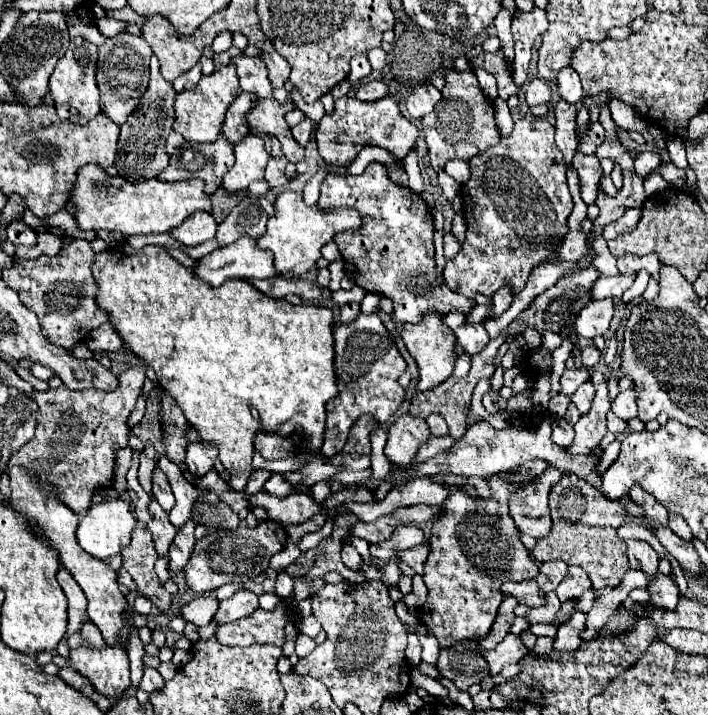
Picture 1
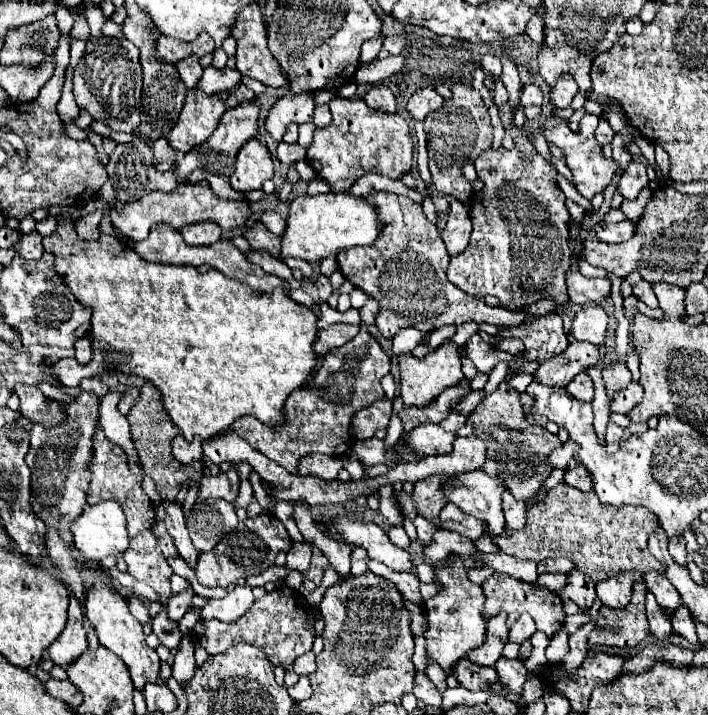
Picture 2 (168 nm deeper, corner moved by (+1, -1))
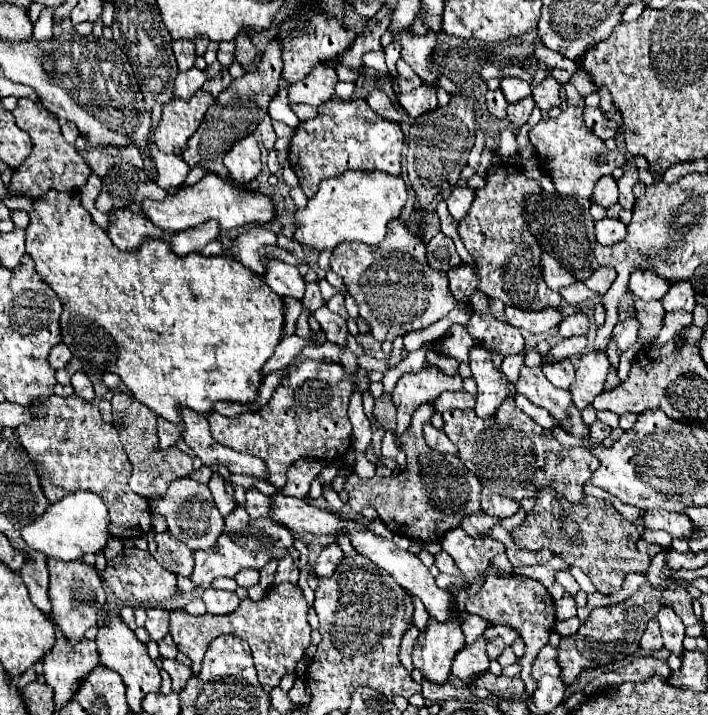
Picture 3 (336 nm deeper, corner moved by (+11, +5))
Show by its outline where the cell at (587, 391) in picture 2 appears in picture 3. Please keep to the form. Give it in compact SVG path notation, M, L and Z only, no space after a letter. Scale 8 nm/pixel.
M562 360L558 364L546 364L542 366L542 370L548 376L548 380L558 388L570 388L572 380L576 378L576 370L570 360Z

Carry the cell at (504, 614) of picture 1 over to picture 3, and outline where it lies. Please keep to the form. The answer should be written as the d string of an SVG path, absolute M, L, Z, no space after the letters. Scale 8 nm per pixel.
M480 636L474 644L464 646L454 662L452 662L452 674L458 676L460 680L464 680L466 684L470 684L470 680L482 672L488 670L488 654L486 654L486 638Z

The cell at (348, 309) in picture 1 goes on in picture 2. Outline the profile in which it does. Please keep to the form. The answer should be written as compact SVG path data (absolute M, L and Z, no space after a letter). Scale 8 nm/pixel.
M332 324L324 330L320 330L318 338L316 338L316 356L324 356L326 352L340 348L342 344L346 344L350 338L354 338L358 334L358 326L350 326L350 324Z

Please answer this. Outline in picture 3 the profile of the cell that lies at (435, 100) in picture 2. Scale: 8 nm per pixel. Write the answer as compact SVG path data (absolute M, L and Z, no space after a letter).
M422 84L420 88L416 88L416 90L412 90L412 92L400 94L398 102L400 102L400 106L402 106L412 118L418 118L422 112L434 110L434 108L438 106L436 88Z

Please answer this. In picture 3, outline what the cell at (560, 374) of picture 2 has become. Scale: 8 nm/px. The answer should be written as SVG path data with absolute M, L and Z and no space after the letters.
M572 336L572 338L566 338L566 340L562 340L560 344L556 344L554 348L550 348L548 354L542 356L542 364L552 364L552 362L566 360L566 358L570 358L570 356L582 354L584 348L586 348L586 344L588 344L586 336Z

